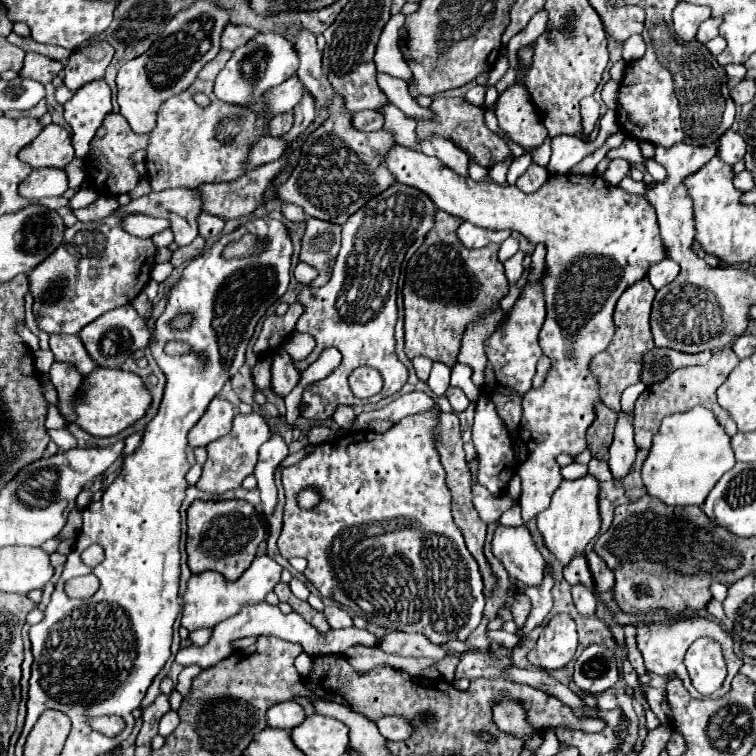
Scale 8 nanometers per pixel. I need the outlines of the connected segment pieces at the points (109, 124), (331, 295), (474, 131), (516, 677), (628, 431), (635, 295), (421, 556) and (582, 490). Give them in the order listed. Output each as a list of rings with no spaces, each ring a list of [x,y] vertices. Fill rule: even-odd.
[[[116,111],[108,113],[108,117],[104,119],[102,127],[98,129],[96,137],[92,139],[92,149],[90,149],[90,155],[86,157],[84,161],[84,167],[86,167],[86,179],[88,183],[100,193],[100,195],[120,195],[120,193],[128,193],[136,187],[140,175],[138,171],[134,169],[134,163],[132,163],[132,155],[138,151],[138,149],[146,149],[148,147],[148,135],[136,135],[132,133],[128,121],[124,121],[124,117]]]
[[[392,183],[342,225],[342,247],[336,255],[330,281],[320,289],[304,287],[298,293],[296,301],[304,307],[304,313],[300,315],[296,329],[300,333],[310,333],[316,339],[316,349],[308,359],[298,361],[296,367],[304,371],[326,347],[336,347],[340,353],[348,353],[342,355],[342,363],[332,375],[306,387],[302,397],[306,409],[300,413],[304,419],[330,419],[338,405],[374,403],[374,399],[364,401],[354,397],[348,387],[348,375],[360,365],[378,369],[383,378],[384,385],[377,394],[377,402],[396,395],[406,383],[408,371],[394,353],[394,325],[398,317],[396,283],[406,249],[414,239],[424,237],[432,229],[434,211],[436,207],[428,195],[408,185]]]
[[[438,97],[432,103],[432,109],[436,111],[436,121],[418,121],[416,133],[418,139],[422,141],[424,137],[438,133],[450,141],[460,143],[470,155],[474,155],[474,159],[482,165],[482,167],[492,167],[500,161],[504,161],[510,155],[510,147],[506,145],[504,139],[500,139],[496,133],[492,133],[486,123],[484,123],[484,109],[476,107],[472,103],[468,103],[466,99],[452,99],[452,97]]]
[[[512,666],[509,670],[506,670],[505,673],[506,679],[512,681],[512,683],[522,683],[522,685],[530,685],[530,687],[542,689],[544,693],[548,693],[548,695],[552,695],[552,697],[564,701],[564,703],[570,705],[572,709],[582,707],[588,717],[596,717],[596,709],[586,707],[586,705],[580,701],[580,697],[578,697],[568,685],[560,683],[560,681],[558,681],[552,673],[548,673],[548,671],[540,671],[540,669],[534,669],[534,671],[532,671],[532,669]]]
[[[618,413],[616,421],[616,431],[614,431],[614,441],[608,449],[608,465],[612,471],[612,477],[618,481],[626,477],[636,461],[636,443],[634,443],[634,431],[632,431],[632,415]]]
[[[644,277],[636,281],[632,287],[628,287],[622,297],[618,299],[616,311],[614,311],[614,325],[616,325],[616,335],[614,341],[606,351],[602,351],[598,357],[592,359],[590,369],[594,375],[600,379],[600,389],[602,389],[602,403],[608,405],[612,411],[620,411],[620,395],[628,385],[634,385],[640,381],[642,365],[644,365],[644,355],[654,349],[652,333],[650,333],[650,311],[652,311],[652,301],[654,301],[656,289],[650,285],[650,281]]]
[[[434,405],[426,413],[406,417],[404,421],[390,427],[386,433],[374,433],[370,429],[352,431],[350,435],[342,435],[334,441],[316,445],[316,449],[310,455],[306,455],[302,461],[298,461],[292,467],[282,469],[282,485],[284,485],[284,493],[286,493],[286,505],[284,505],[286,513],[284,513],[282,535],[278,537],[278,551],[286,559],[304,557],[308,561],[308,567],[304,569],[304,577],[322,593],[322,597],[330,597],[330,599],[338,601],[340,605],[350,607],[358,615],[364,615],[364,619],[368,619],[370,623],[376,623],[388,631],[396,629],[396,631],[406,631],[406,633],[424,633],[432,643],[442,645],[442,643],[448,643],[454,639],[466,641],[472,635],[472,631],[480,625],[482,611],[484,611],[484,593],[482,593],[484,583],[482,583],[482,575],[480,575],[476,559],[466,549],[464,537],[452,521],[450,491],[446,487],[446,475],[444,475],[444,467],[440,463],[440,453],[436,451],[438,415],[440,415],[440,407]],[[308,485],[314,485],[322,493],[322,501],[314,509],[300,509],[296,505],[296,493]]]
[[[586,473],[580,479],[574,481],[562,481],[560,487],[552,495],[552,503],[546,511],[538,515],[538,529],[544,535],[546,547],[556,555],[558,561],[564,565],[574,557],[582,555],[586,545],[598,535],[600,531],[600,507],[598,507],[598,495],[600,495],[600,483],[594,475]]]

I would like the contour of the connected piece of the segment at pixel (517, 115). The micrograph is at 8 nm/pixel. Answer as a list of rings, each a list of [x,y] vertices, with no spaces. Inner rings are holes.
[[[512,85],[504,95],[498,97],[496,117],[500,127],[524,149],[538,147],[548,131],[540,125],[540,113],[532,105],[532,97],[528,97],[528,89],[524,85]]]

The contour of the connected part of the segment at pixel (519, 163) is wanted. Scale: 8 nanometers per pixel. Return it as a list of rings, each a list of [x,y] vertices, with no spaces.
[[[524,153],[522,157],[516,157],[514,163],[510,165],[510,171],[508,171],[508,183],[514,185],[516,179],[530,167],[530,163],[532,163],[532,157],[528,153]]]

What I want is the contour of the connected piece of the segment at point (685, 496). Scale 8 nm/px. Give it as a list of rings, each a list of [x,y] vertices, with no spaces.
[[[694,407],[662,421],[654,435],[648,459],[644,461],[642,479],[648,493],[660,497],[666,505],[702,505],[718,479],[730,471],[734,463],[730,437],[718,423],[716,415],[706,407]]]

